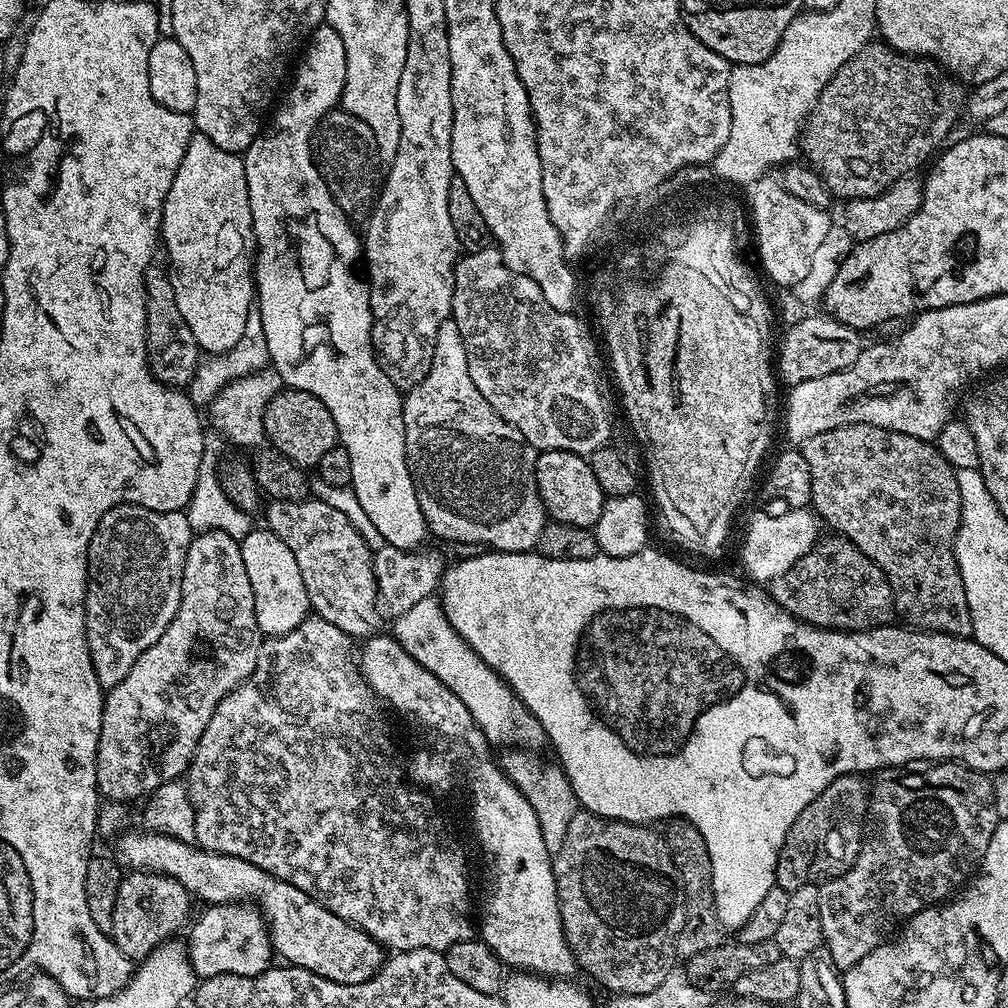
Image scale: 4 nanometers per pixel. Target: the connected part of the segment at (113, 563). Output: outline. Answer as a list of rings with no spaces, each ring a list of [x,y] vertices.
[[[119,504],[100,519],[88,547],[86,638],[100,687],[118,686],[130,666],[166,634],[182,598],[182,570],[193,538],[187,515]]]

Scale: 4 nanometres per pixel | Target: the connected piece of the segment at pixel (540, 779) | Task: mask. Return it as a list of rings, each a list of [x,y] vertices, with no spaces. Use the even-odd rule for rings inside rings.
[[[507,749],[501,753],[498,763],[510,780],[518,786],[519,792],[530,802],[530,806],[533,807],[538,817],[539,826],[542,829],[542,838],[544,843],[546,843],[546,850],[554,856],[562,848],[562,842],[566,838],[567,827],[570,826],[570,821],[577,812],[578,805],[576,803],[576,795],[573,793],[572,788],[569,786],[569,780],[564,774],[564,769],[557,763],[552,762],[550,764],[538,756],[540,755],[529,749]]]

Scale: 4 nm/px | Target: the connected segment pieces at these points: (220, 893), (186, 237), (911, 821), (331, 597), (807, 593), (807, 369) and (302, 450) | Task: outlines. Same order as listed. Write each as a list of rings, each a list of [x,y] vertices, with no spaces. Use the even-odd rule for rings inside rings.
[[[139,830],[140,832],[125,831],[117,835],[116,852],[114,859],[117,864],[128,870],[137,872],[157,872],[163,876],[174,878],[182,882],[189,896],[197,901],[205,900],[205,905],[213,904],[239,904],[244,901],[251,902],[259,909],[268,925],[268,934],[272,942],[272,951],[277,957],[284,959],[293,968],[305,968],[322,978],[330,978],[330,982],[343,984],[357,984],[366,982],[376,971],[384,965],[386,959],[385,949],[370,934],[360,928],[355,928],[350,922],[338,918],[338,914],[330,914],[326,906],[312,900],[298,886],[290,886],[290,882],[282,882],[274,878],[266,870],[246,862],[242,858],[233,856],[217,856],[215,852],[207,852],[205,848],[193,846],[186,842],[178,842],[176,838],[163,836],[157,832]]]
[[[193,134],[166,194],[160,235],[170,286],[174,286],[174,302],[182,318],[186,318],[186,326],[194,333],[194,342],[198,342],[204,354],[230,351],[238,338],[242,338],[242,330],[246,330],[246,318],[254,311],[256,296],[252,215],[243,159],[237,153],[222,150],[222,146],[214,146],[210,138]]]
[[[932,762],[927,766],[913,767],[911,770],[886,768],[873,780],[876,781],[871,781],[870,784],[868,811],[871,819],[876,819],[876,824],[869,823],[867,825],[860,841],[860,853],[850,866],[850,870],[846,870],[841,876],[835,876],[832,880],[825,880],[823,884],[819,885],[818,905],[821,915],[823,945],[828,948],[833,964],[838,970],[846,970],[850,966],[862,962],[862,958],[866,958],[866,954],[870,954],[870,950],[874,950],[880,944],[885,943],[901,925],[914,914],[921,912],[923,908],[930,908],[947,901],[979,869],[980,861],[986,854],[986,846],[990,846],[990,834],[994,834],[994,826],[998,823],[995,812],[993,777],[986,772],[975,772],[974,769],[967,768],[965,764]]]
[[[315,498],[274,500],[267,506],[269,508],[266,527],[278,534],[278,538],[282,538],[282,542],[286,542],[286,546],[290,546],[294,553],[298,570],[302,570],[302,583],[306,585],[309,609],[326,622],[334,622],[338,630],[342,630],[354,640],[365,640],[377,635],[381,631],[382,608],[376,595],[376,575],[372,565],[374,552],[362,538],[362,534],[358,534],[350,518],[346,518],[342,510],[334,510],[334,506],[326,506],[326,502]]]
[[[828,534],[817,540],[810,554],[794,562],[786,574],[778,574],[778,578],[770,582],[770,595],[775,604],[791,616],[834,632],[886,628],[897,619],[886,574],[873,560],[866,558],[858,546],[839,534]]]
[[[819,314],[808,316],[788,328],[784,341],[778,344],[778,376],[791,386],[810,378],[822,378],[826,374],[844,372],[858,358],[862,350],[861,333],[857,329],[838,322],[833,316]]]
[[[285,387],[277,393],[269,402],[264,424],[267,443],[286,454],[290,462],[305,470],[315,469],[319,460],[325,457],[340,439],[330,410],[326,410],[326,406],[322,406],[322,402],[314,398],[314,394],[297,388]]]

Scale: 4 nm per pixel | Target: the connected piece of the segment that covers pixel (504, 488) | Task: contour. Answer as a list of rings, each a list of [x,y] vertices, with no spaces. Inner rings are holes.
[[[450,318],[446,322],[442,322],[442,326],[438,326],[438,338],[436,339],[434,354],[432,355],[432,361],[430,362],[430,370],[426,374],[426,378],[422,378],[422,382],[418,382],[414,385],[414,387],[407,389],[406,395],[404,396],[404,429],[406,430],[406,458],[408,459],[408,468],[412,472],[412,481],[416,487],[420,509],[424,511],[424,517],[428,523],[429,533],[431,533],[433,537],[441,536],[442,539],[453,540],[456,544],[484,544],[480,546],[487,546],[494,552],[531,552],[535,549],[536,543],[538,542],[538,534],[542,534],[542,530],[546,523],[544,503],[542,502],[540,491],[536,485],[537,449],[533,448],[530,442],[526,442],[526,438],[522,438],[522,434],[517,430],[517,428],[510,426],[510,422],[506,422],[503,418],[501,418],[490,406],[490,402],[486,402],[486,398],[482,398],[482,394],[478,394],[478,386],[474,386],[474,382],[470,378],[470,366],[466,362],[466,346],[462,342],[462,334],[458,334],[458,326]]]

